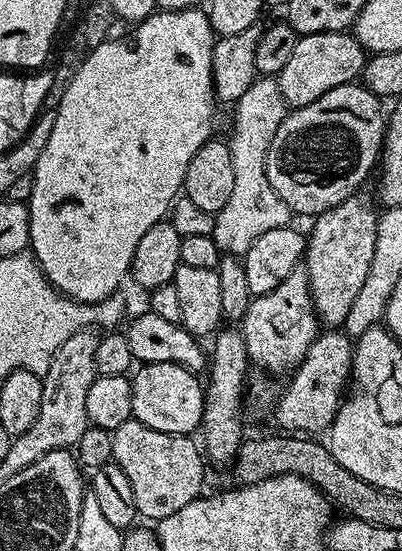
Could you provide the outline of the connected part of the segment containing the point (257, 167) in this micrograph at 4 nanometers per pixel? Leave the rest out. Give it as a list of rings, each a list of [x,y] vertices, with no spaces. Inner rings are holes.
[[[258,77],[248,93],[244,93],[244,97],[233,104],[232,111],[234,128],[228,136],[232,153],[232,193],[228,196],[228,205],[224,205],[224,209],[220,209],[214,216],[213,236],[222,252],[242,257],[248,249],[252,249],[252,241],[256,241],[260,233],[268,233],[268,229],[276,226],[276,196],[272,185],[268,185],[266,158],[268,145],[272,145],[272,137],[276,137],[276,129],[280,129],[286,119],[288,108],[282,100],[277,78]]]

